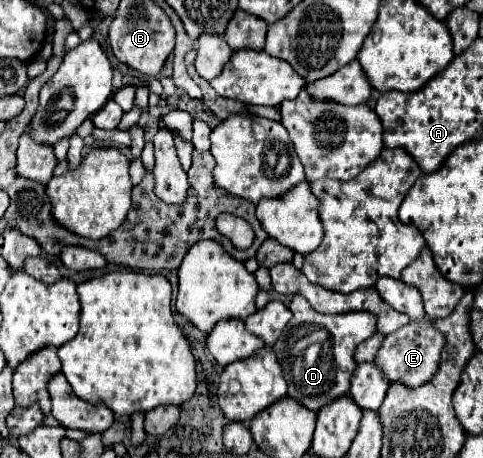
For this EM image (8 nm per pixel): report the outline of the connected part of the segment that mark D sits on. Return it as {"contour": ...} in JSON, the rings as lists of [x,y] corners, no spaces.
{"contour":[[[296,294],[290,302],[292,320],[272,346],[288,382],[288,396],[300,404],[320,410],[324,404],[344,396],[350,390],[350,376],[356,368],[354,348],[376,332],[376,318],[368,312],[352,312],[328,316],[312,310],[308,300]]]}

